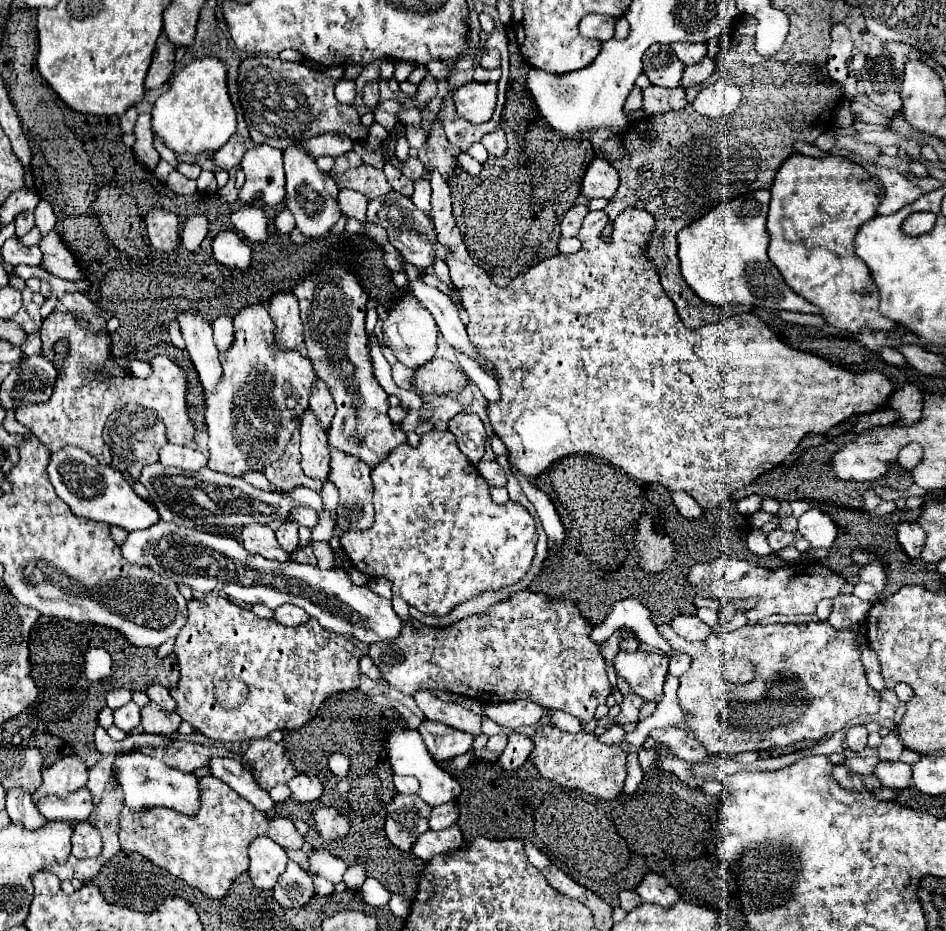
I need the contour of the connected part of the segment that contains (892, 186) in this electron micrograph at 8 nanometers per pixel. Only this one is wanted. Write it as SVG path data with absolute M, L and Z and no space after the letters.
M876 166L876 176L884 186L884 200L878 206L878 214L894 214L902 206L922 196L922 190L916 184L912 184L904 174L892 168Z

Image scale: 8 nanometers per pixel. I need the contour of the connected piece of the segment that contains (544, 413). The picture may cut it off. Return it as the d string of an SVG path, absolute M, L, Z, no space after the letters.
M430 170L430 186L432 186L432 216L434 216L436 238L440 240L442 246L448 248L446 264L450 268L452 282L460 288L464 308L470 314L470 324L466 326L468 336L470 336L478 356L482 360L488 360L488 364L492 366L492 372L494 372L498 388L500 388L500 400L494 404L488 404L490 424L492 424L496 436L508 448L510 466L518 474L522 474L526 480L530 480L532 486L536 486L534 480L538 480L556 460L560 460L564 456L572 456L572 454L594 454L598 458L608 460L612 466L622 468L626 474L630 474L632 478L636 478L640 482L656 482L656 484L662 484L664 488L668 488L670 492L676 492L676 490L688 492L702 508L714 508L730 492L748 486L764 472L782 464L786 460L786 456L790 456L794 452L794 448L798 446L798 442L806 434L812 434L812 432L822 434L828 428L832 428L852 416L872 414L872 412L880 410L882 406L886 406L888 398L894 392L892 382L884 374L880 374L878 370L852 372L852 370L840 368L840 366L832 364L830 360L820 358L816 354L794 350L794 348L786 346L782 340L778 340L778 336L768 328L768 324L762 318L758 318L756 314L750 314L750 312L730 316L726 320L702 326L698 330L686 328L682 324L682 320L678 318L672 300L666 296L666 292L660 284L660 278L656 274L656 268L652 268L652 262L644 256L644 246L654 230L654 222L652 222L654 218L644 210L626 208L614 220L614 232L610 234L610 242L606 242L602 238L602 230L610 222L608 216L604 214L604 210L586 214L582 228L576 236L582 242L582 248L576 254L560 254L560 256L546 258L546 260L538 262L536 266L532 266L528 272L516 276L512 280L512 284L508 284L506 288L500 288L500 286L492 284L492 280L488 278L488 272L484 272L484 268L474 264L472 258L468 256L462 236L454 224L450 190L438 170Z

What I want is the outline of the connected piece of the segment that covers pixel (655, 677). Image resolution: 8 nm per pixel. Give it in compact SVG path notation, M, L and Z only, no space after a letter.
M618 652L614 660L618 676L626 678L632 692L646 702L660 702L664 698L662 686L668 674L668 656L654 652Z

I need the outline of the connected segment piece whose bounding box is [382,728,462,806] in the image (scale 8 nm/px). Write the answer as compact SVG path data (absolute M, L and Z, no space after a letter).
M388 728L388 734L384 734L384 740L382 740L382 748L386 750L386 760L392 768L394 774L410 774L414 778L418 778L420 782L420 798L430 804L430 806L438 806L438 804L444 804L444 802L454 802L460 796L462 788L458 784L458 780L444 772L436 762L434 758L428 754L424 742L422 742L422 736L416 732L416 730L410 730L410 728Z

